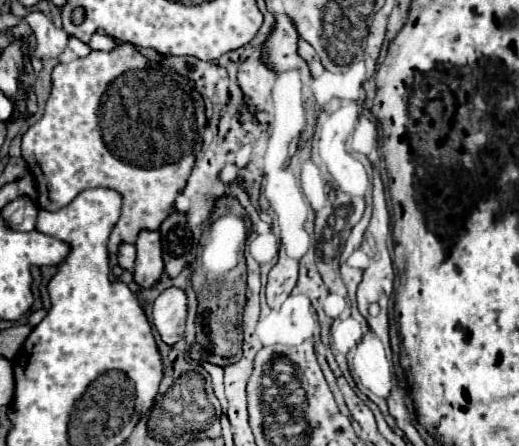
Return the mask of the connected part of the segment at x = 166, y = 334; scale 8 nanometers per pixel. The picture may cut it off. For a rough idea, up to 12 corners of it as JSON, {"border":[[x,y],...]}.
{"border":[[163,291],[153,303],[153,325],[169,347],[185,335],[187,295]]}

